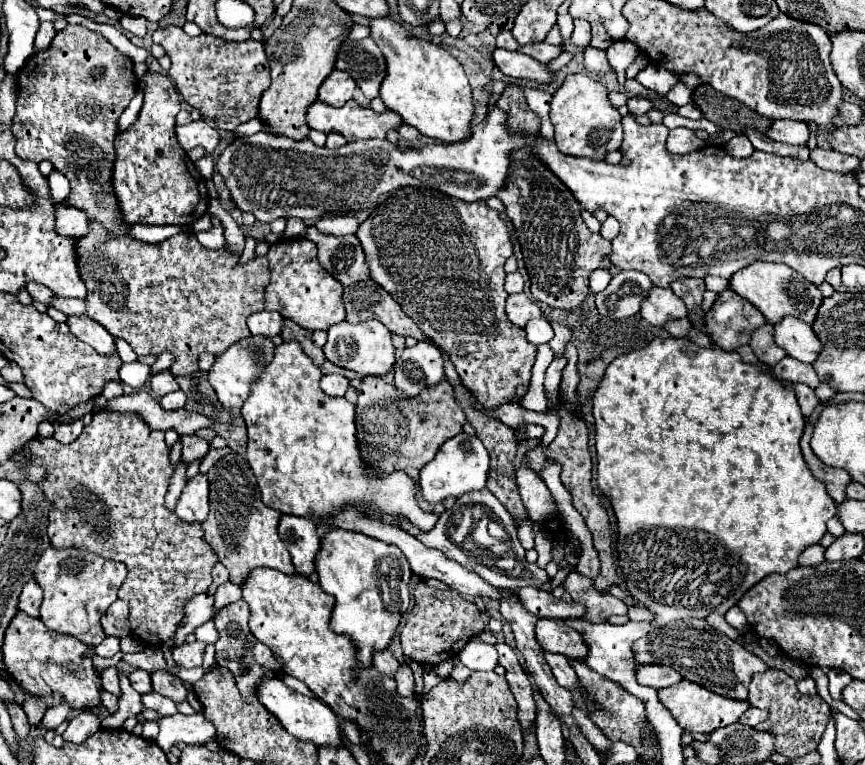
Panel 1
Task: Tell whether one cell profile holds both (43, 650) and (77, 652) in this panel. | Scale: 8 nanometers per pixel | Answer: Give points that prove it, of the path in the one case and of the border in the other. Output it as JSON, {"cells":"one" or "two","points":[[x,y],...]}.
{"cells":"one","points":[[73,653]]}

